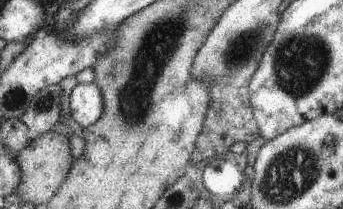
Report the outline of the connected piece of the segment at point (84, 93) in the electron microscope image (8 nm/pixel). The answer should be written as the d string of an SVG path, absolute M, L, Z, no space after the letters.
M93 82L78 83L70 94L70 116L84 129L96 122L103 113L103 96L100 87Z

